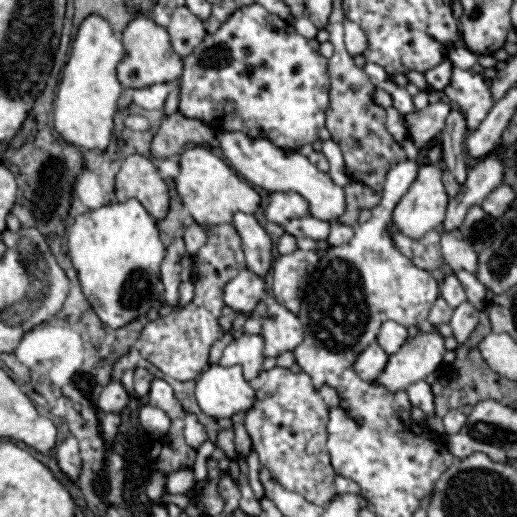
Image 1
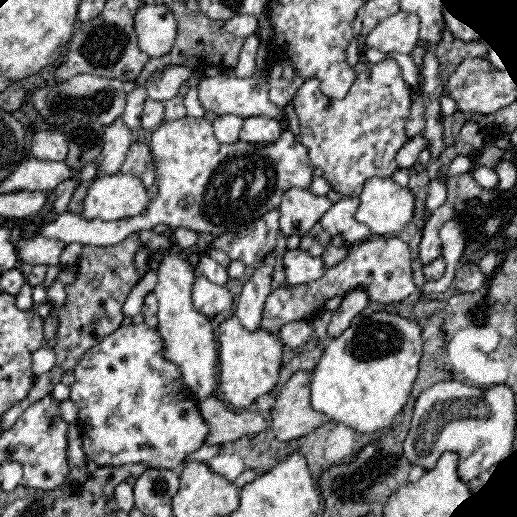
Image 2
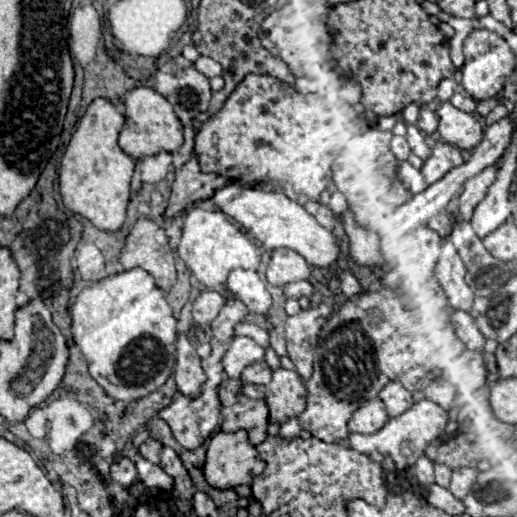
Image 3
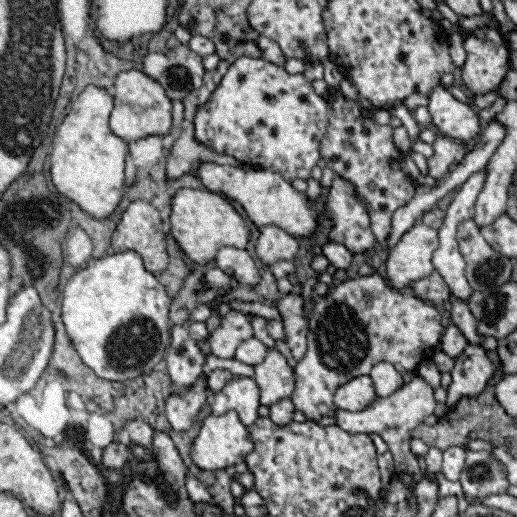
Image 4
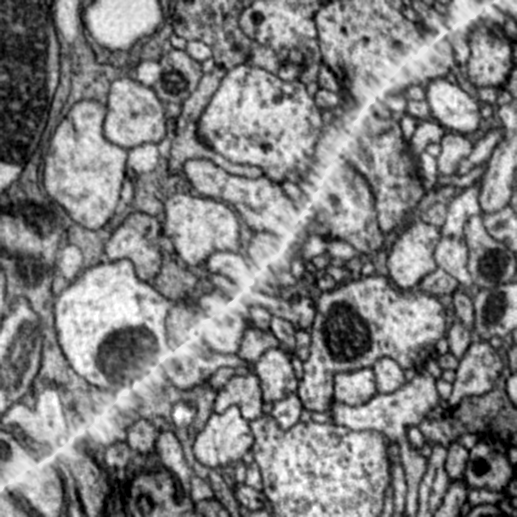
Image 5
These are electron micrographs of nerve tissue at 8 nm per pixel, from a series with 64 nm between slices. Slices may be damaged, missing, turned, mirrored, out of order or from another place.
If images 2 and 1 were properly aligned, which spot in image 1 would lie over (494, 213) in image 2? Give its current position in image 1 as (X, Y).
(140, 467)

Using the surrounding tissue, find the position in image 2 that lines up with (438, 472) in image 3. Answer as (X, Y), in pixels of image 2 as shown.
(252, 48)

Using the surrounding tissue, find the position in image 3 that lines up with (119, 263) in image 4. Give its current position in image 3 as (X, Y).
(127, 284)

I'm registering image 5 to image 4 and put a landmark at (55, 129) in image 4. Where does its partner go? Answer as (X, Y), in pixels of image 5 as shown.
(50, 134)

